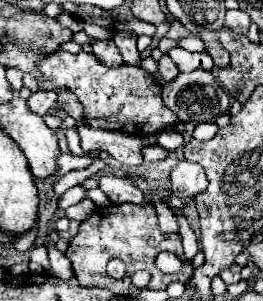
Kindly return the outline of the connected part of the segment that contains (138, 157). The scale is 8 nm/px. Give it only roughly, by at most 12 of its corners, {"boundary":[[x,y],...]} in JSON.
{"boundary":[[78,123],[82,149],[108,151],[124,165],[140,165],[140,137]]}

